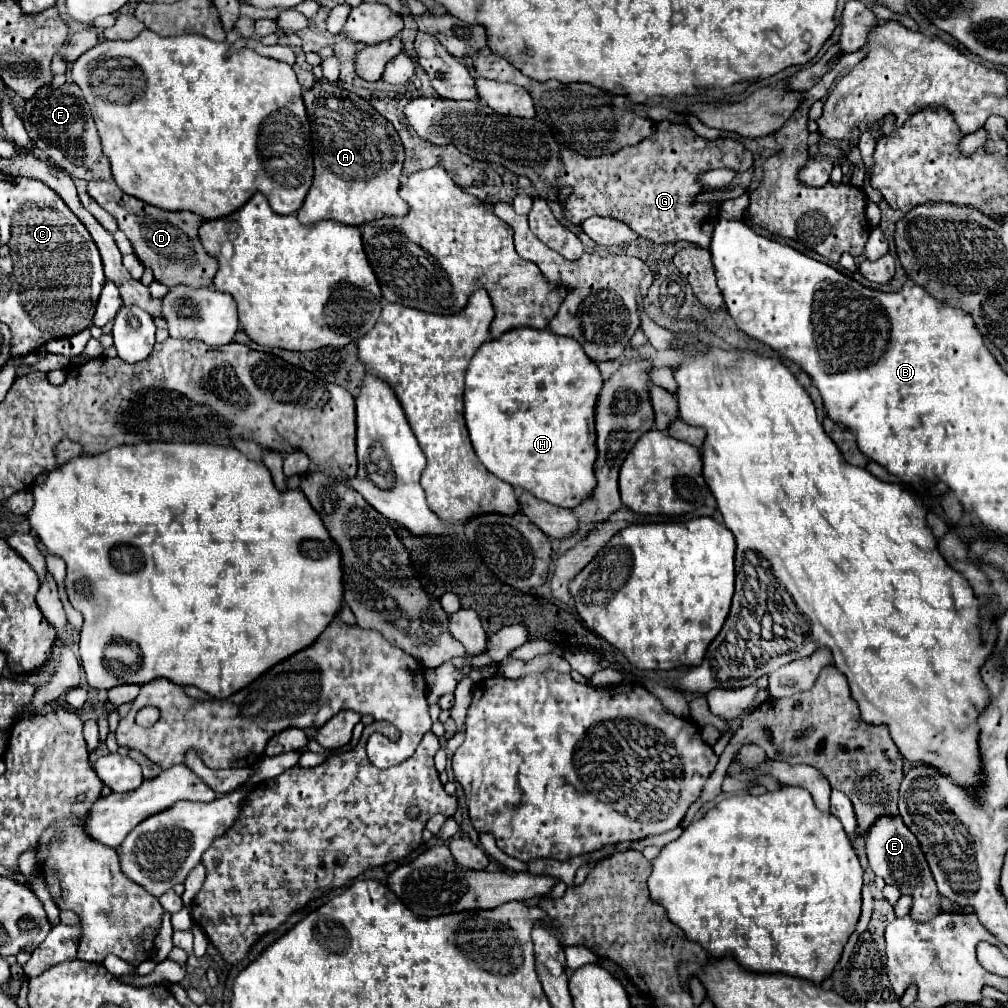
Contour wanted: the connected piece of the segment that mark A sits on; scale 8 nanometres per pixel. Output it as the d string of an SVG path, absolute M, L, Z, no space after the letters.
M328 82L306 90L304 104L312 126L316 170L312 188L296 214L298 220L304 226L322 220L362 226L384 216L406 216L408 204L398 196L404 146L396 128L370 102Z

